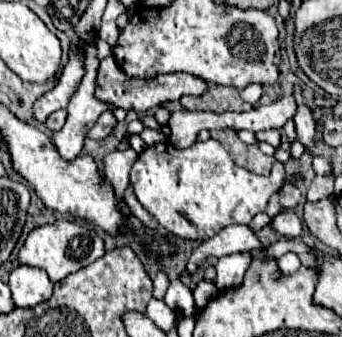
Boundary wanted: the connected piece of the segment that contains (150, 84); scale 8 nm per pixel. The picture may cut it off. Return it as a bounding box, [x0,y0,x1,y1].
[97,57,209,113]

